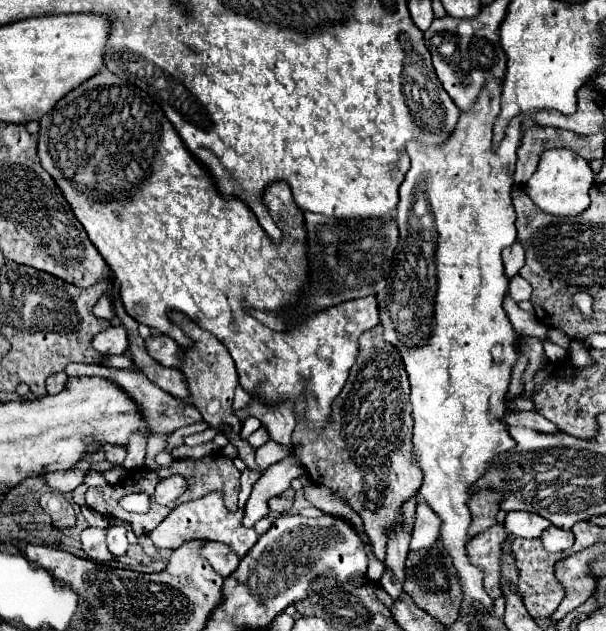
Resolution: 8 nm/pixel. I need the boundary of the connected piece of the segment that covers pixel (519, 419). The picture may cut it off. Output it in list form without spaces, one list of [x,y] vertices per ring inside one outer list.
[[[507,412],[501,418],[501,422],[507,424],[507,426],[525,426],[525,428],[531,428],[531,430],[537,430],[537,432],[545,432],[545,434],[557,432],[555,424],[551,424],[547,418],[543,418],[537,412]]]

